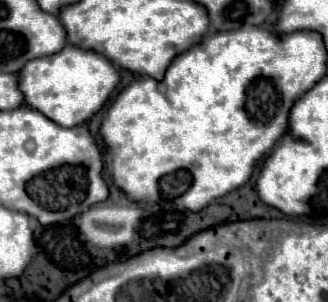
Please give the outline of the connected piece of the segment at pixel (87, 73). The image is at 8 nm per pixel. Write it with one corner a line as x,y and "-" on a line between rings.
66,44
50,58
26,62
18,72
18,88
24,94
24,102
34,106
34,110
42,110
42,114
52,122
58,122
58,126
78,126
90,120
108,100
118,80
120,76
108,58
90,50
80,50
72,44

